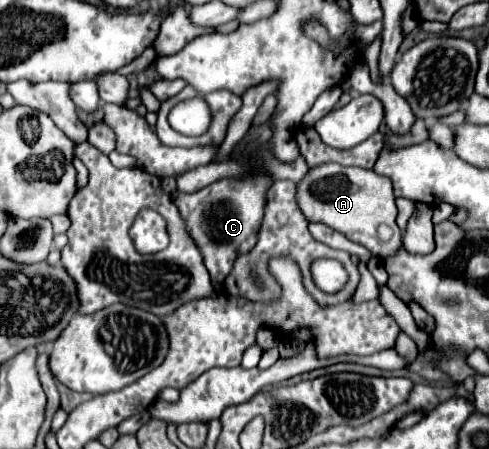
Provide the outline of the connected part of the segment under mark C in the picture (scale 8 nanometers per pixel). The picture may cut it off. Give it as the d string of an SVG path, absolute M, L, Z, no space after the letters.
M255 174L245 180L219 180L195 194L181 194L181 198L175 200L187 222L187 230L191 230L191 236L201 250L205 268L209 270L215 288L223 286L235 256L239 252L253 250L261 226L267 186L271 186L271 178L265 174Z

